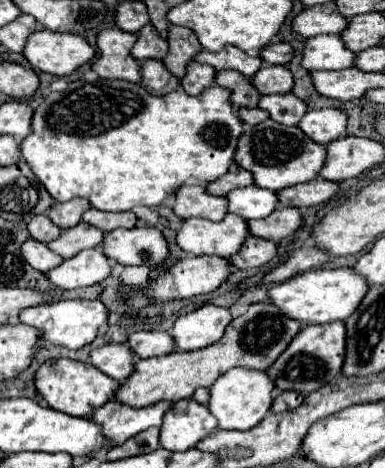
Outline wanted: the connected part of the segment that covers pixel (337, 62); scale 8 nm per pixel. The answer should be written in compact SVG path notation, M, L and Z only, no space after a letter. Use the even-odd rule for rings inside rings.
M314 36L306 40L302 66L314 70L344 70L354 66L356 54L352 54L340 36Z

